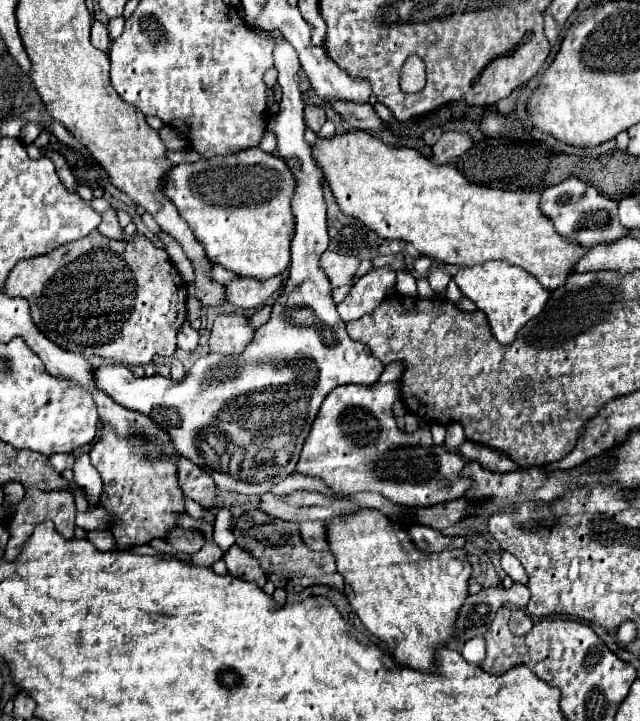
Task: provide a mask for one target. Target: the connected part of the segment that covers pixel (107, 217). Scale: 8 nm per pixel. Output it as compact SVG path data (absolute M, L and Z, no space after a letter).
M107 209L105 213L101 213L101 217L103 217L103 221L101 221L101 225L99 225L97 229L99 229L103 235L111 237L111 239L121 239L123 229L119 227L119 221L117 221L117 215L115 215L115 209Z

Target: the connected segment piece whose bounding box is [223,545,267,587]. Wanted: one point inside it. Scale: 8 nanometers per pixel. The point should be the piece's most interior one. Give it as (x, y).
(239, 563)

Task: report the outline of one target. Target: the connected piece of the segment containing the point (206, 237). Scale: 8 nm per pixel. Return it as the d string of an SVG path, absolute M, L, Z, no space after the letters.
M251 147L225 157L175 165L163 193L175 203L211 263L219 263L239 277L269 279L281 275L289 261L295 217L291 213L295 181L287 163L273 153Z

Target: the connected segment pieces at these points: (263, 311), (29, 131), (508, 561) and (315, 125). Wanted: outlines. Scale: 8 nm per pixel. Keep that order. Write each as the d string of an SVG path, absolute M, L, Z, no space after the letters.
M267 305L259 310L256 310L256 312L253 314L253 317L251 317L251 325L253 325L255 329L257 329L259 325L267 323L267 321L269 321L271 316L271 309L272 307L270 305Z
M27 123L23 129L21 129L21 133L19 133L19 139L23 141L23 143L33 143L35 139L37 139L37 135L43 131L43 123Z
M501 551L501 567L505 569L505 573L513 579L513 583L521 583L527 585L527 573L523 569L523 565L507 551Z
M307 103L305 105L305 121L307 121L307 127L315 133L319 133L321 125L327 121L327 115L325 115L325 109L321 105L315 105L315 103Z

